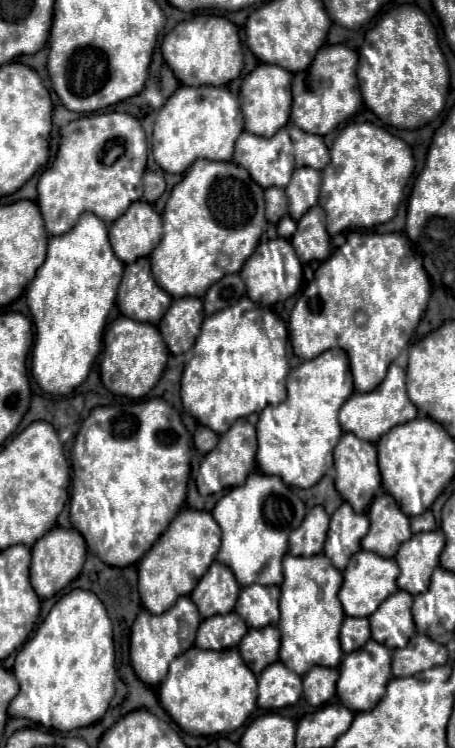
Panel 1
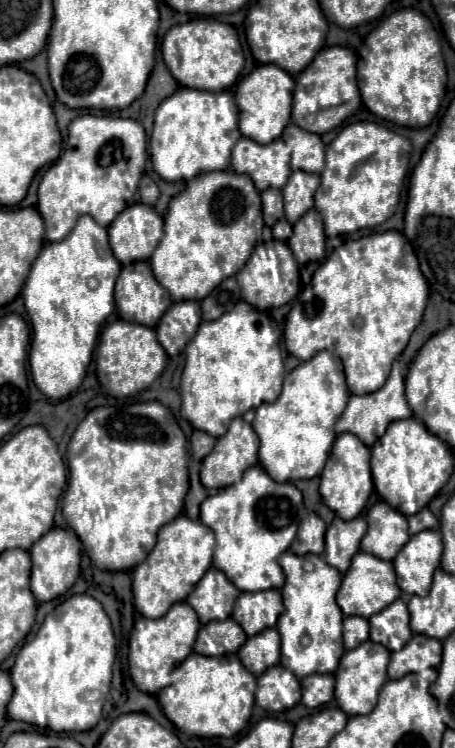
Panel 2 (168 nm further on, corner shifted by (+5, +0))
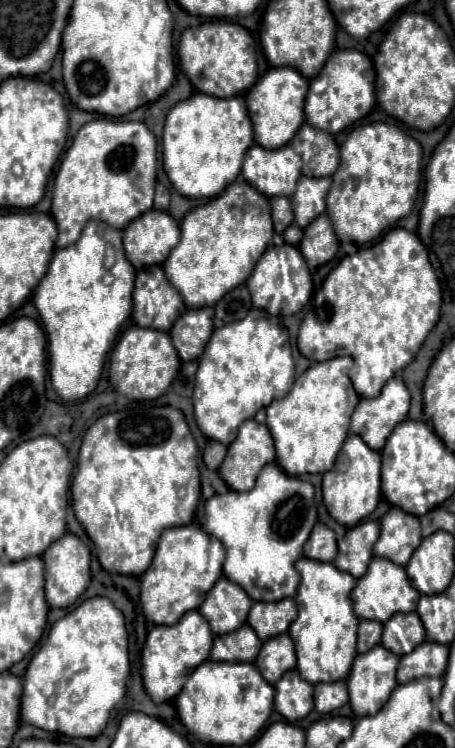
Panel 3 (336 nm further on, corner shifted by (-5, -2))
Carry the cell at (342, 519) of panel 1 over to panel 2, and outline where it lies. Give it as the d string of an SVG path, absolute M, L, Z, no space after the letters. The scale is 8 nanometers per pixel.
M362 516L344 522L342 518L334 518L326 532L326 550L322 558L340 570L342 574L348 570L352 556L360 550L360 538L366 532L366 520Z

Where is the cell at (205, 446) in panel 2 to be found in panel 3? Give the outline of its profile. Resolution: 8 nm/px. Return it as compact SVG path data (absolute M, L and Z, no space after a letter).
M210 440L206 444L206 450L204 450L204 464L210 468L210 470L218 470L222 460L226 456L226 446L222 442L216 442L216 440Z

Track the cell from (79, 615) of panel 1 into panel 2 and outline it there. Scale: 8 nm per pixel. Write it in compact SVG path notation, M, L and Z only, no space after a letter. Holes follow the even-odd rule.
M74 594L66 598L54 608L54 612L44 618L34 640L26 642L16 656L14 668L10 670L14 694L8 704L8 718L22 720L40 728L50 728L54 732L84 732L94 728L102 716L102 706L110 690L114 658L116 640L112 634L110 618L104 614L100 602L88 594ZM90 692L96 692L98 698L86 698Z

